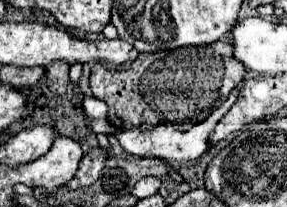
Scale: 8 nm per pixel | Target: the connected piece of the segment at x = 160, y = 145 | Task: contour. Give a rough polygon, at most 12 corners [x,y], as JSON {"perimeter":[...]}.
{"perimeter":[[228,97],[188,131],[116,131],[122,149],[164,161],[196,161],[234,103]]}

